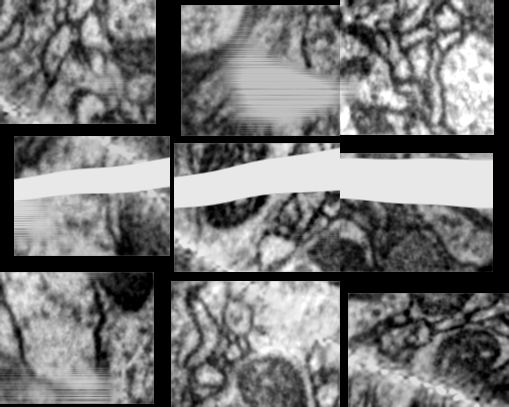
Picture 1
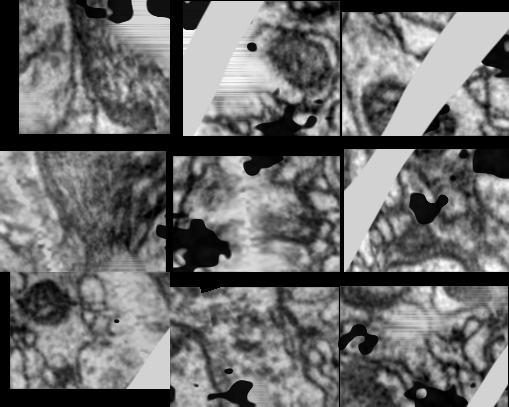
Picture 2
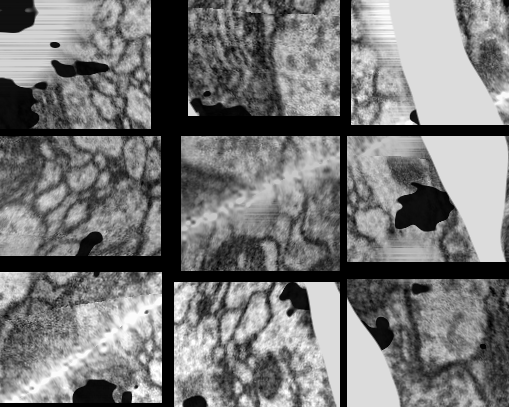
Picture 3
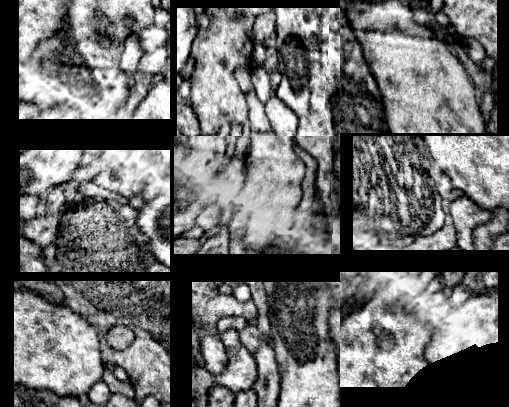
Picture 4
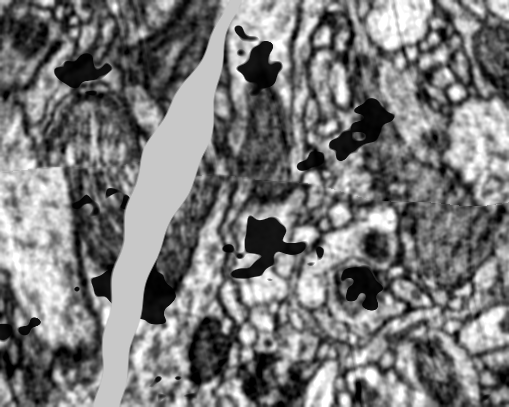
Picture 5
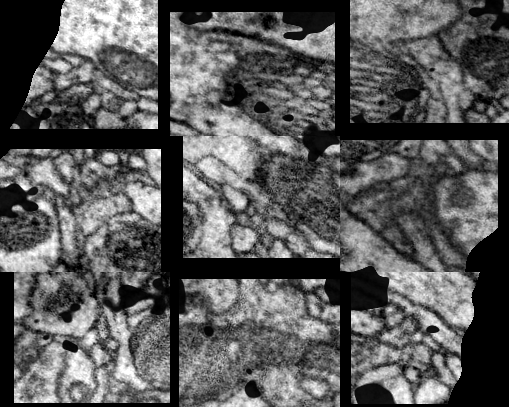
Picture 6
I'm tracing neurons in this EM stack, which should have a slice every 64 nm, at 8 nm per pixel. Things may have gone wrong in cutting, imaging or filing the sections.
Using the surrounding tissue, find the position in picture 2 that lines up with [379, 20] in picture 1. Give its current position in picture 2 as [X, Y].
[325, 233]

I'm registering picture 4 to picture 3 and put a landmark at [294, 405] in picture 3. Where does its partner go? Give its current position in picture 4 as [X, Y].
[309, 25]

